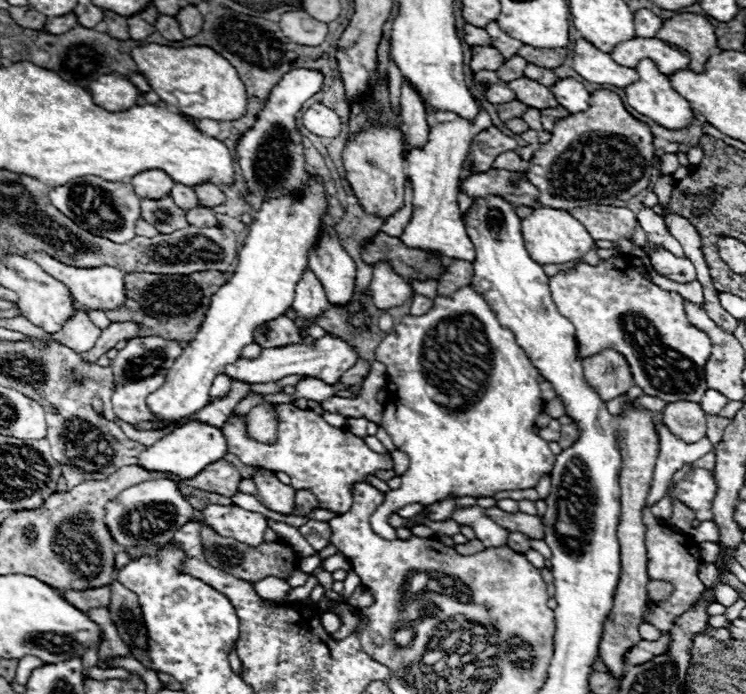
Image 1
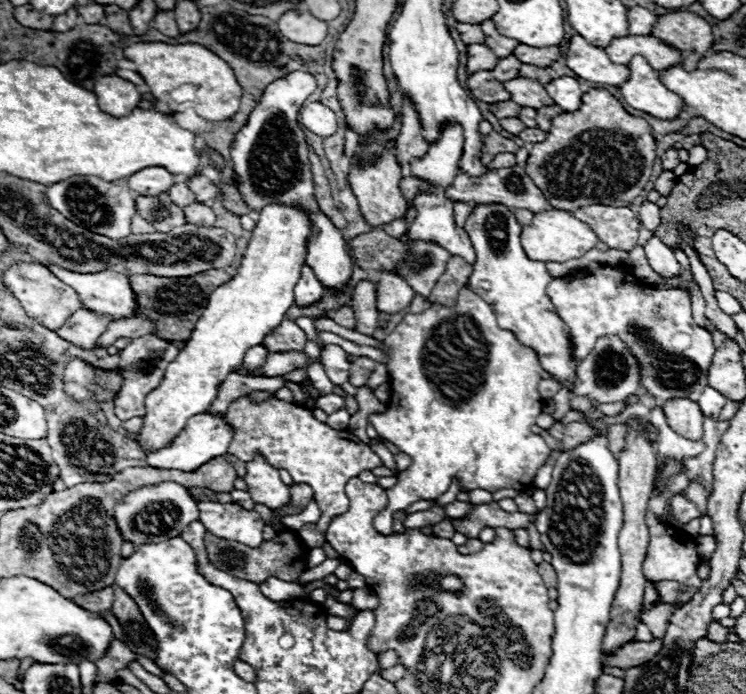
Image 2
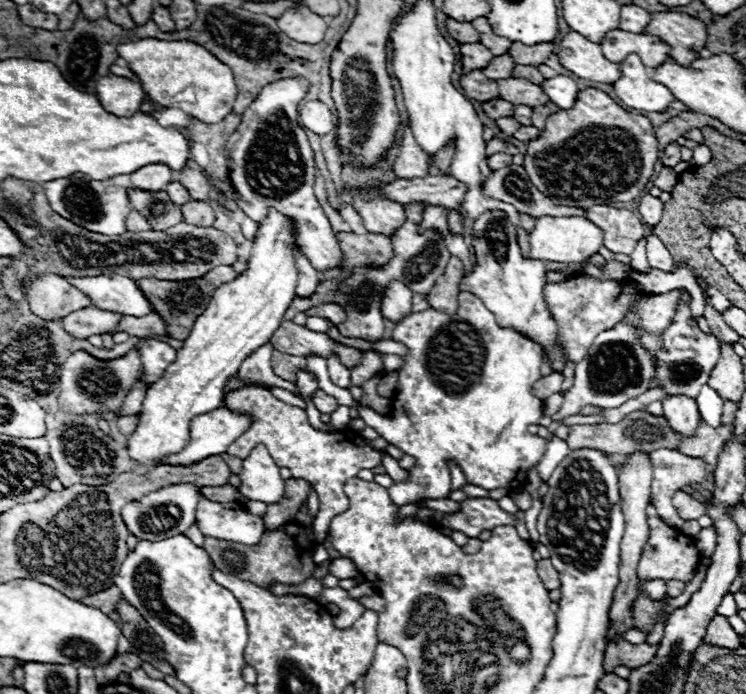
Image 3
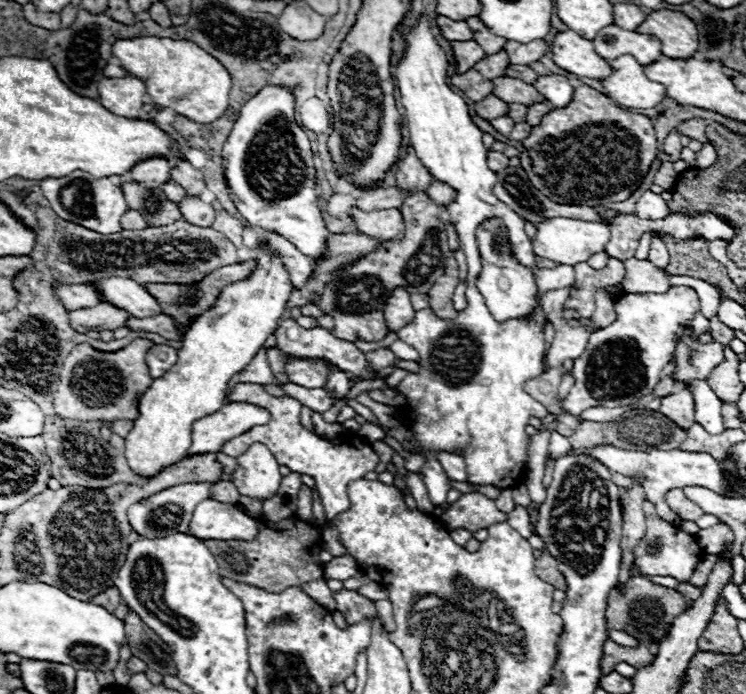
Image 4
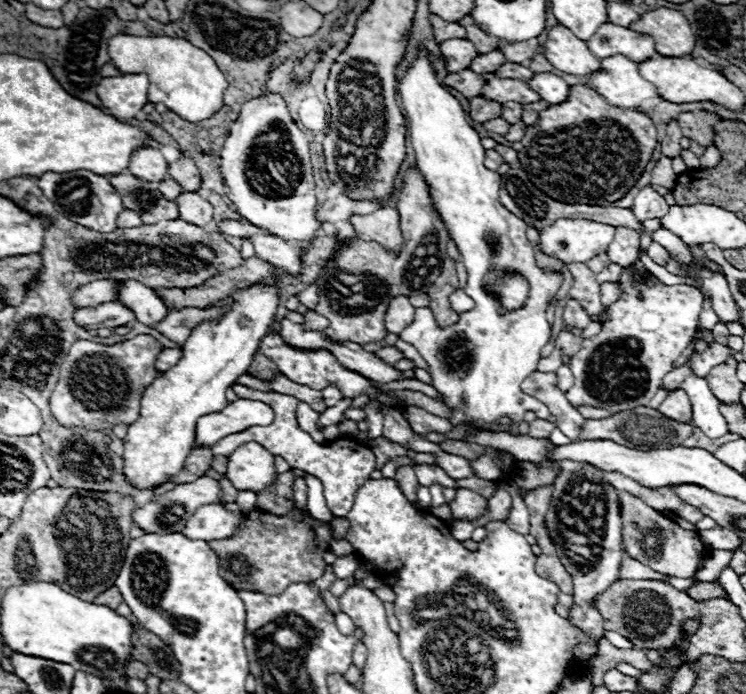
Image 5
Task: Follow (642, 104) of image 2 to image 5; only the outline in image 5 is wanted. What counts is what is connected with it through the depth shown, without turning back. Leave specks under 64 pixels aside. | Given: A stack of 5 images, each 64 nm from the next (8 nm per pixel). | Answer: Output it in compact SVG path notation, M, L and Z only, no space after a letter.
M620 54L604 58L602 60L602 72L596 72L594 76L586 76L586 78L590 82L588 84L590 88L594 88L608 104L618 106L618 108L638 108L644 100L658 96L656 88L638 74L638 64L626 56L620 56Z

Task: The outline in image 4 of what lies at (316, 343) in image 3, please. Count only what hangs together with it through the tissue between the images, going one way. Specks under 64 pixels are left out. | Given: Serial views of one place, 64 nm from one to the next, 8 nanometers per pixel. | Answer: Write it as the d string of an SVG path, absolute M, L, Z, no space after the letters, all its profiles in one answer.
M292 318L288 320L282 320L274 332L276 336L276 344L282 352L286 354L292 354L292 356L302 356L302 358L324 358L332 364L336 364L338 368L342 368L344 372L350 372L350 374L356 374L356 376L362 376L362 378L374 378L378 374L378 370L374 370L368 360L366 360L366 354L362 350L356 348L354 342L346 342L346 340L338 340L336 336L332 336L328 330L324 328L302 328L298 326Z

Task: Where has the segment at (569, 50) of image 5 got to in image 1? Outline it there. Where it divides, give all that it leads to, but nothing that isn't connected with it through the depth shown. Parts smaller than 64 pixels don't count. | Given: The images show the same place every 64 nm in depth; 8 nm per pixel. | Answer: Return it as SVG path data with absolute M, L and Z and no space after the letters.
M578 38L572 48L572 68L588 82L594 84L612 84L618 88L626 88L628 84L638 80L634 68L626 68L616 64L606 52L594 48L588 40Z

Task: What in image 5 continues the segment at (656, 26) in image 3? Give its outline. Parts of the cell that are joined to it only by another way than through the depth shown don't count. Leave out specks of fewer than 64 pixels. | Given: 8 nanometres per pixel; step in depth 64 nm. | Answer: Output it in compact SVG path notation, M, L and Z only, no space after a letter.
M656 8L644 12L634 24L634 32L654 38L656 52L662 56L688 56L696 44L696 36L688 20L678 10Z

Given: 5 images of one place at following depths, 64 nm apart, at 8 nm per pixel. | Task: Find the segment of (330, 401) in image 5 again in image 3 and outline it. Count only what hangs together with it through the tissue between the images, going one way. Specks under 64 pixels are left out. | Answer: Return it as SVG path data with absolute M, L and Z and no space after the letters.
M336 356L328 358L328 376L332 380L332 384L340 386L340 388L350 388L350 370L346 366L342 366Z

